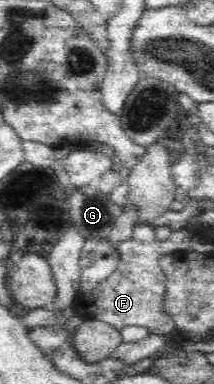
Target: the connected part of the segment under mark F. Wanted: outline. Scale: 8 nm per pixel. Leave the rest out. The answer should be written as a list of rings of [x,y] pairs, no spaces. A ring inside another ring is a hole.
[[[136,226],[133,236],[126,242],[121,244],[119,249],[120,262],[117,269],[106,279],[103,280],[97,288],[92,292],[93,296],[87,298],[87,306],[95,306],[95,308],[79,308],[77,314],[81,316],[89,316],[92,319],[99,319],[107,324],[111,324],[121,330],[125,327],[145,327],[148,328],[153,334],[165,337],[169,332],[175,330],[173,321],[169,315],[163,311],[163,296],[165,294],[165,285],[167,283],[166,277],[160,268],[160,257],[172,253],[173,251],[183,251],[190,248],[190,239],[192,238],[189,230],[181,228],[175,230],[167,240],[157,240],[146,226]]]

